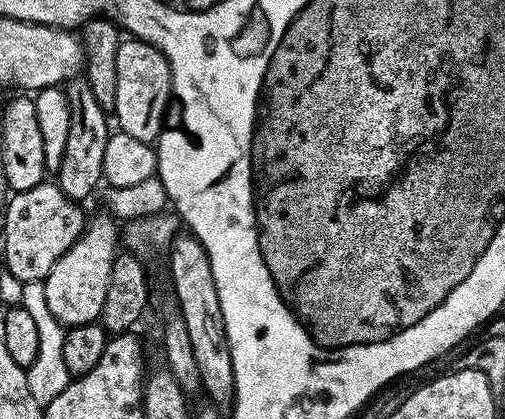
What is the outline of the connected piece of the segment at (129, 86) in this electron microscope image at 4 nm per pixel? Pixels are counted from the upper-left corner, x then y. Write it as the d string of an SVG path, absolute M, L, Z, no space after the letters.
M131 36L125 37L123 41L121 41L120 47L118 48L118 96L116 97L116 109L114 111L115 125L117 122L117 124L120 125L117 127L119 127L123 133L134 136L134 140L155 143L157 139L159 139L161 132L166 128L166 121L164 122L164 117L166 117L168 114L168 101L171 103L173 98L172 69L170 68L170 64L166 60L166 56L163 54L163 52L160 51L160 49L158 49L156 46L151 46L149 42L143 42L142 40L138 40L137 38L133 38Z

